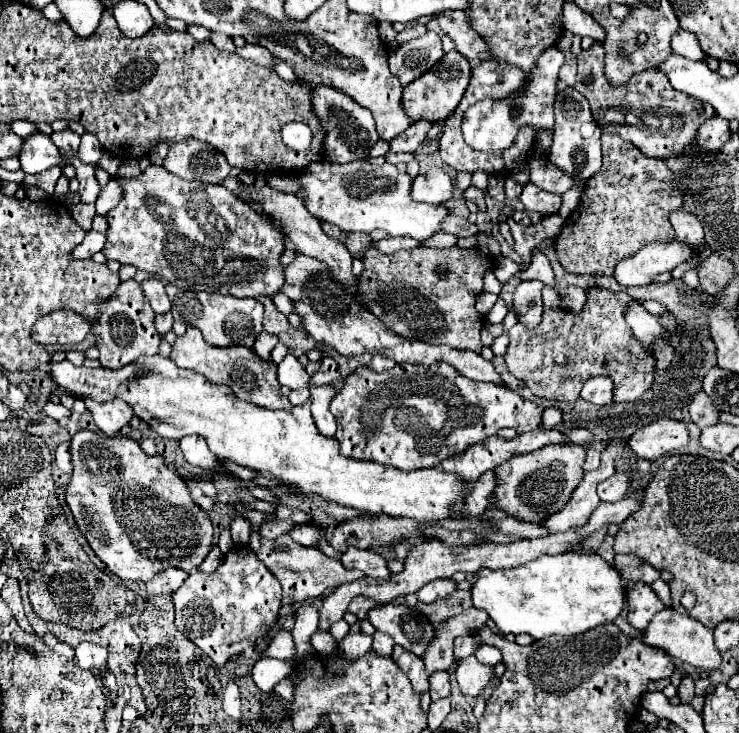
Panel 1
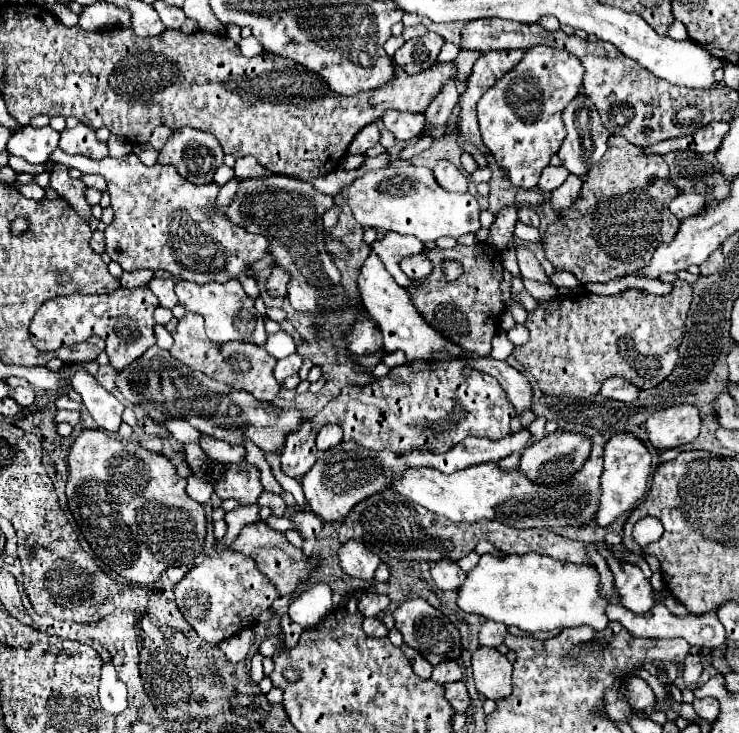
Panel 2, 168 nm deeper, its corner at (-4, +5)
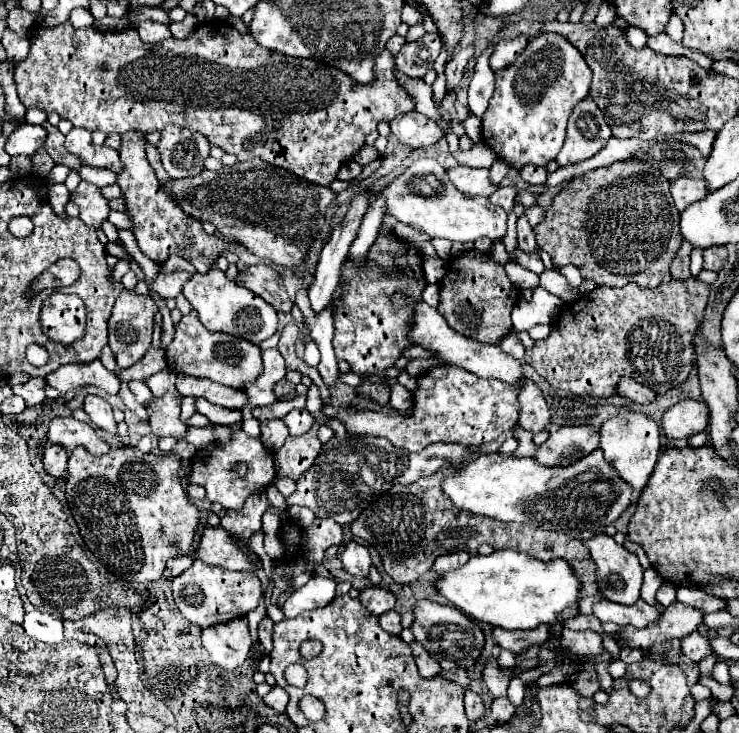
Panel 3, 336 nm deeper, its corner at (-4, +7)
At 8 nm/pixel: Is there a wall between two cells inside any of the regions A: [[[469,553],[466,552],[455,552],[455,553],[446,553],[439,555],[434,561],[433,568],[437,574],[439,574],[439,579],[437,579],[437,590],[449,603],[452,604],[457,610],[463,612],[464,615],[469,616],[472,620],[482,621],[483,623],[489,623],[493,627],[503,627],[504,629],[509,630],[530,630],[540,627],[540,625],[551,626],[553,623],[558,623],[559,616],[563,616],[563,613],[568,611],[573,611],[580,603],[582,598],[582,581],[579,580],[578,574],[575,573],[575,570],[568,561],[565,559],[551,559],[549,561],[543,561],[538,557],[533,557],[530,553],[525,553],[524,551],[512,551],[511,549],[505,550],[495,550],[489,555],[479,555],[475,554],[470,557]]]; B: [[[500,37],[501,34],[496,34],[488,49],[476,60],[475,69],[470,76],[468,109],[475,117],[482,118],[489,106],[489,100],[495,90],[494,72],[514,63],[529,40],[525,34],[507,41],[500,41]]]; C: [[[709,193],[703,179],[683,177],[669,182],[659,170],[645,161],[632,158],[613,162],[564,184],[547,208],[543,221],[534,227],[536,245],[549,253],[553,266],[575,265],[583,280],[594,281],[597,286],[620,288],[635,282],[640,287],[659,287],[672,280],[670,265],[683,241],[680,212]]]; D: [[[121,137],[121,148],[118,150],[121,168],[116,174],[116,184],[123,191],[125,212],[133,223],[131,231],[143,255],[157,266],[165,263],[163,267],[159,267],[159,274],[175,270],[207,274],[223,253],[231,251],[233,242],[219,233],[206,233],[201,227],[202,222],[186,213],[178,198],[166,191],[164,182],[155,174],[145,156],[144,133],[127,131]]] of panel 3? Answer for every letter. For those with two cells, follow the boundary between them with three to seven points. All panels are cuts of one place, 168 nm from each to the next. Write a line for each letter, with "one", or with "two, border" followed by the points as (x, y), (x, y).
A: two, border (470, 557), (465, 564), (439, 576)
B: two, border (500, 41), (494, 46), (492, 53), (488, 57), (489, 66), (493, 72)
C: two, border (671, 182), (669, 188), (671, 199), (674, 206), (680, 211)
D: two, border (165, 263), (172, 255), (178, 255), (185, 258), (196, 272)

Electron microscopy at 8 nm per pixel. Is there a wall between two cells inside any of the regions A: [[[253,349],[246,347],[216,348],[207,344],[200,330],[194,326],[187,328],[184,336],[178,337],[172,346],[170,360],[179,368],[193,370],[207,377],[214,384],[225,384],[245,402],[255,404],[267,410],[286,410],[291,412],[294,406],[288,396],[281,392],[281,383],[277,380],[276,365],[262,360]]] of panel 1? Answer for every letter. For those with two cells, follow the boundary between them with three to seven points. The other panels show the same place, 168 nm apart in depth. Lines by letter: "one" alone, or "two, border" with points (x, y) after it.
A: one

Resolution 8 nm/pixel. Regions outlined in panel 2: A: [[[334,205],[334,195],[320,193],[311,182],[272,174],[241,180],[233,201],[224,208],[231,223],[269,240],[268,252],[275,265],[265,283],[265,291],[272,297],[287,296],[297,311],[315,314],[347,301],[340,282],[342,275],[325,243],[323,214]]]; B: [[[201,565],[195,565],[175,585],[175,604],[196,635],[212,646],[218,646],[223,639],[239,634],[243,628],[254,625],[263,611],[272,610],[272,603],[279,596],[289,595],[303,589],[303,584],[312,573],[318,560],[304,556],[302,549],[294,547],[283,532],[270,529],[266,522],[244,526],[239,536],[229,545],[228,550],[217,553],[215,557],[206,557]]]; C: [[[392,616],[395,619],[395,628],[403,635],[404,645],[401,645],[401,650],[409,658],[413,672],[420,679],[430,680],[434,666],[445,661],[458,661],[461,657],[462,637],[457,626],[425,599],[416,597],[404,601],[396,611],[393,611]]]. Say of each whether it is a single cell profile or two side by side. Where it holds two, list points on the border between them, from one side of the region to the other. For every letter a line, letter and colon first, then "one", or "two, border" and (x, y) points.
A: two, border (275, 265), (280, 266), (289, 275), (286, 295)
B: two, border (228, 549), (231, 548), (246, 555), (280, 595)
C: two, border (404, 644), (418, 650), (434, 665)

